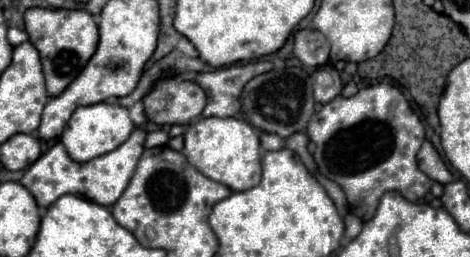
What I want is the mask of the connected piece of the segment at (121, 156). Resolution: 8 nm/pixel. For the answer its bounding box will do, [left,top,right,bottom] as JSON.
[20,128,146,208]

